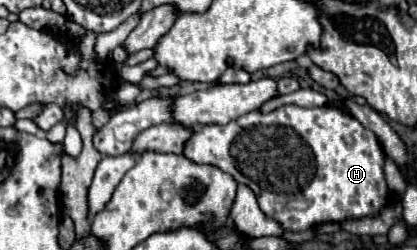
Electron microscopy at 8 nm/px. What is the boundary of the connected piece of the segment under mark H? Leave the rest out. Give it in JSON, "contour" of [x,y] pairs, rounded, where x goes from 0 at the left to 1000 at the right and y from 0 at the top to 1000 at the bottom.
{"contour":[[[686,416],[643,456],[624,440],[595,448],[537,504],[475,504],[436,616],[460,648],[523,664],[571,736],[595,744],[614,776],[624,840],[662,880],[681,928],[724,928],[777,888],[902,864],[926,816],[945,808],[921,720],[921,616],[902,536],[806,424],[719,432]]]}

